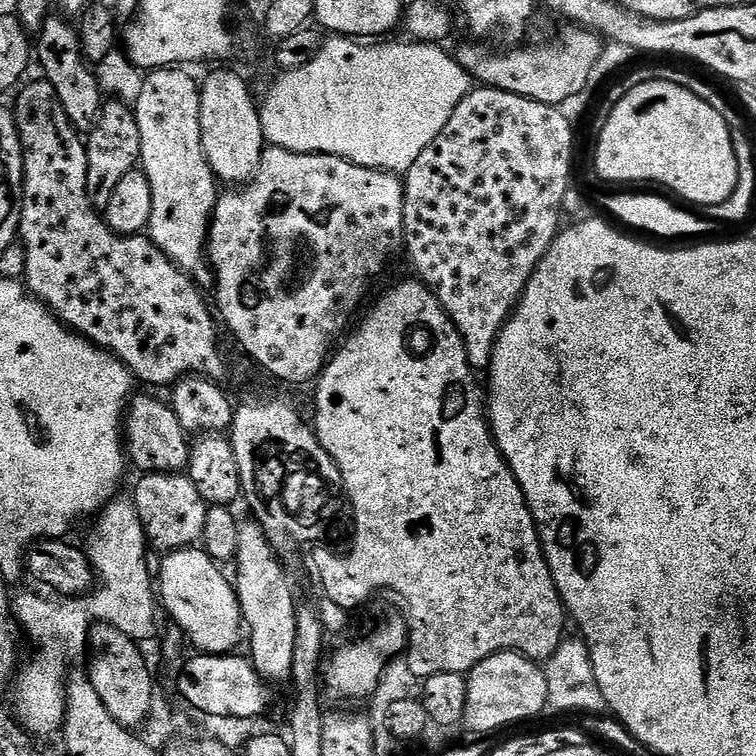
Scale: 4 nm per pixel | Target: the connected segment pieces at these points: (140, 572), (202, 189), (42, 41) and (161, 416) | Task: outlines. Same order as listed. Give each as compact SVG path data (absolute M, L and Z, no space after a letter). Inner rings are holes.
M131 499L111 501L99 513L95 521L96 529L92 537L86 543L88 561L92 564L93 573L98 577L98 587L89 591L83 598L68 598L61 602L59 599L47 600L36 592L24 592L14 600L14 620L17 625L24 627L26 635L32 639L36 649L28 660L28 665L19 669L14 680L14 692L16 688L15 715L20 724L32 734L33 737L48 736L51 732L59 733L64 726L64 715L68 709L68 676L71 660L85 659L88 647L88 631L94 624L109 624L122 634L131 636L137 642L145 642L156 632L156 608L158 612L158 592L154 587L154 576L148 573L148 552L150 545L148 537L144 535L144 527L140 521L140 515L135 503Z
M183 67L158 68L144 76L142 94L139 95L134 111L138 122L138 134L142 138L139 167L150 182L152 190L152 213L146 232L151 240L161 248L176 265L187 272L201 289L213 287L214 273L206 255L208 229L218 199L218 181L212 174L202 146L202 126L200 125L200 84L191 76L191 71Z
M49 14L40 27L34 40L34 56L40 60L43 79L54 86L54 94L58 94L58 102L62 102L62 110L70 118L77 132L87 134L96 127L100 121L100 109L104 107L105 97L100 97L102 85L97 79L95 71L84 59L84 51L80 45L80 33L77 25L71 19L60 14ZM64 19L64 20L63 20Z
M139 396L131 397L130 403L126 408L126 419L122 424L123 431L126 433L126 456L129 461L132 460L141 469L141 473L150 472L170 472L180 474L187 469L190 447L189 433L184 431L182 422L178 422L178 414L172 409L171 403L159 400L156 396Z

